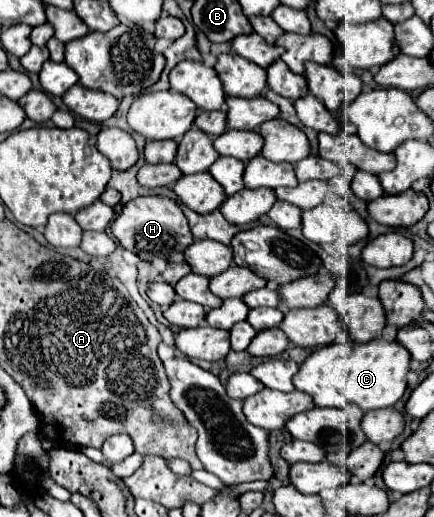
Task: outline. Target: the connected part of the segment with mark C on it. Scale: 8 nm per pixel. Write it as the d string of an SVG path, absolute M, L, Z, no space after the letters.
M349 337L348 343L344 343L344 345L332 343L332 345L326 345L326 347L316 349L316 351L300 365L300 371L294 375L294 387L296 387L298 391L308 393L308 395L314 399L314 403L316 403L318 407L340 407L340 405L346 401L346 403L356 403L362 411L372 411L372 409L392 407L392 405L404 395L404 391L406 391L406 373L408 373L408 371L410 371L410 353L408 353L408 349L404 349L400 343L396 343L396 341L386 341L386 339L382 339L382 337L376 337L376 339L372 339L372 341L366 343L354 343Z

